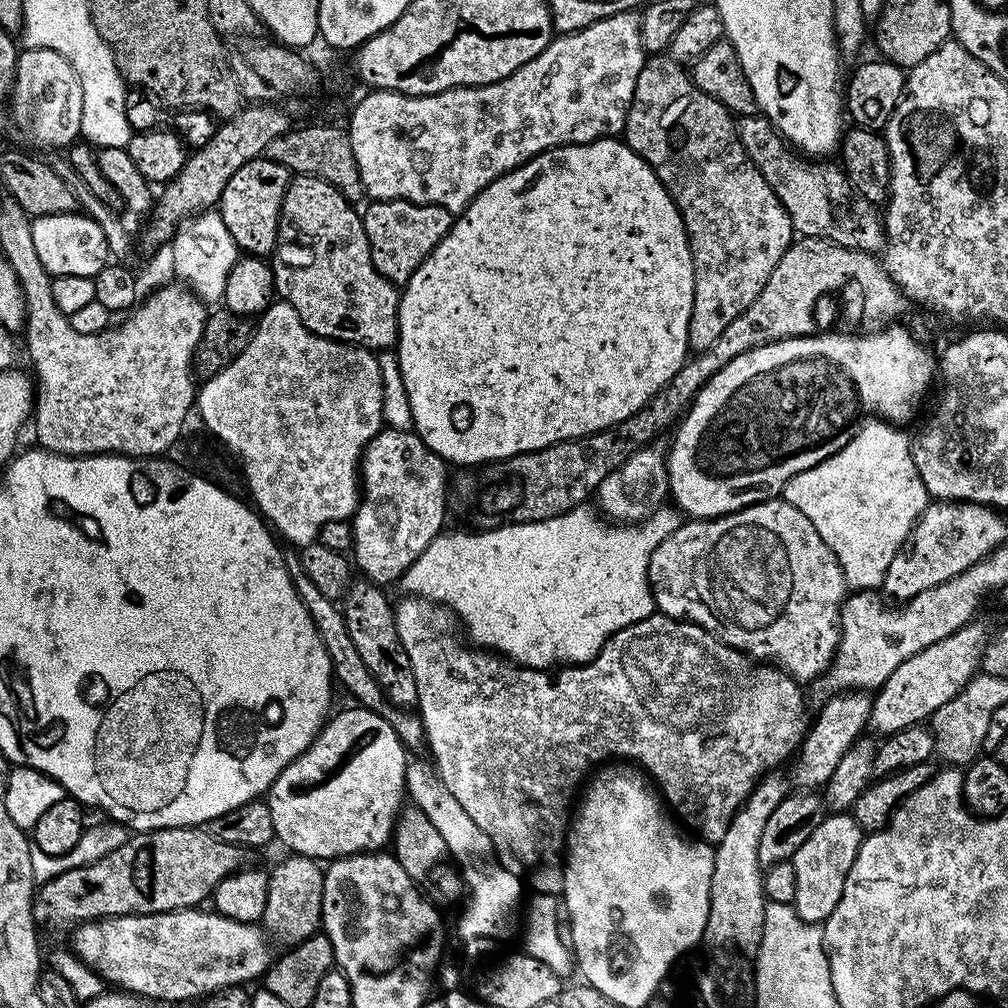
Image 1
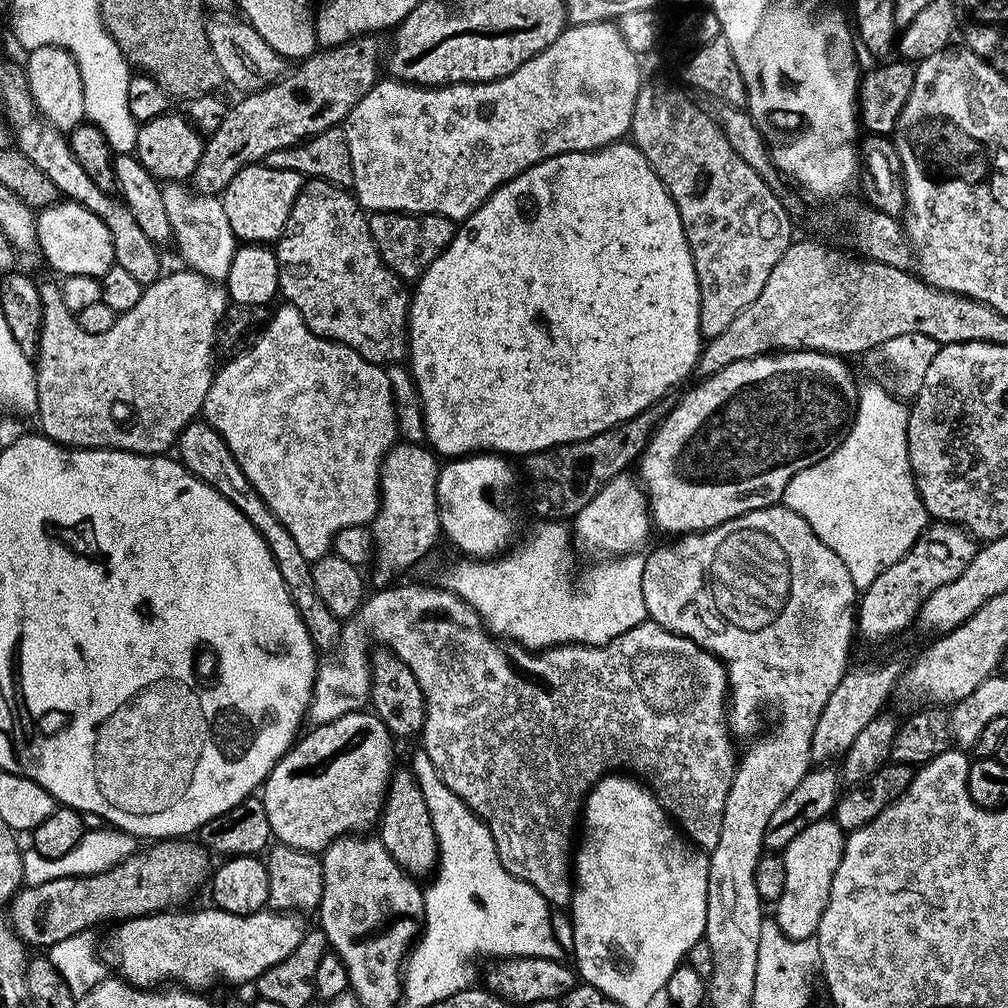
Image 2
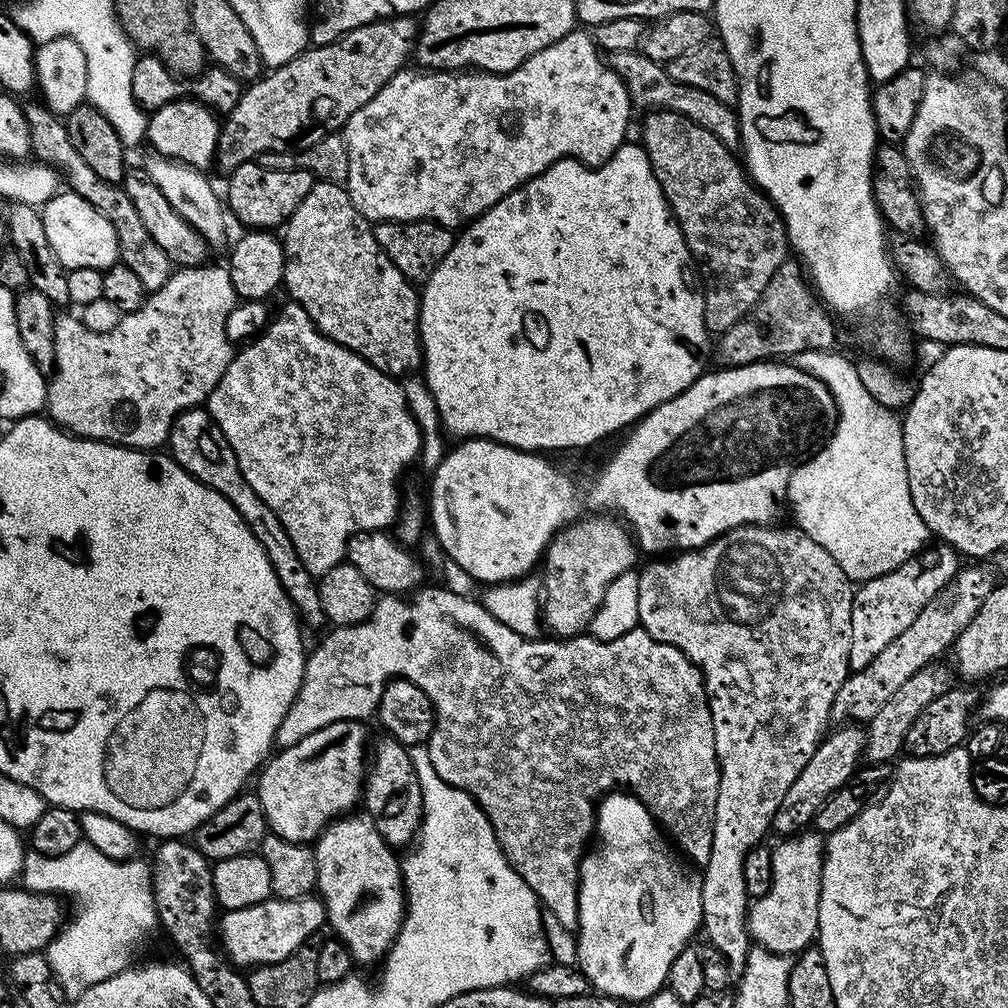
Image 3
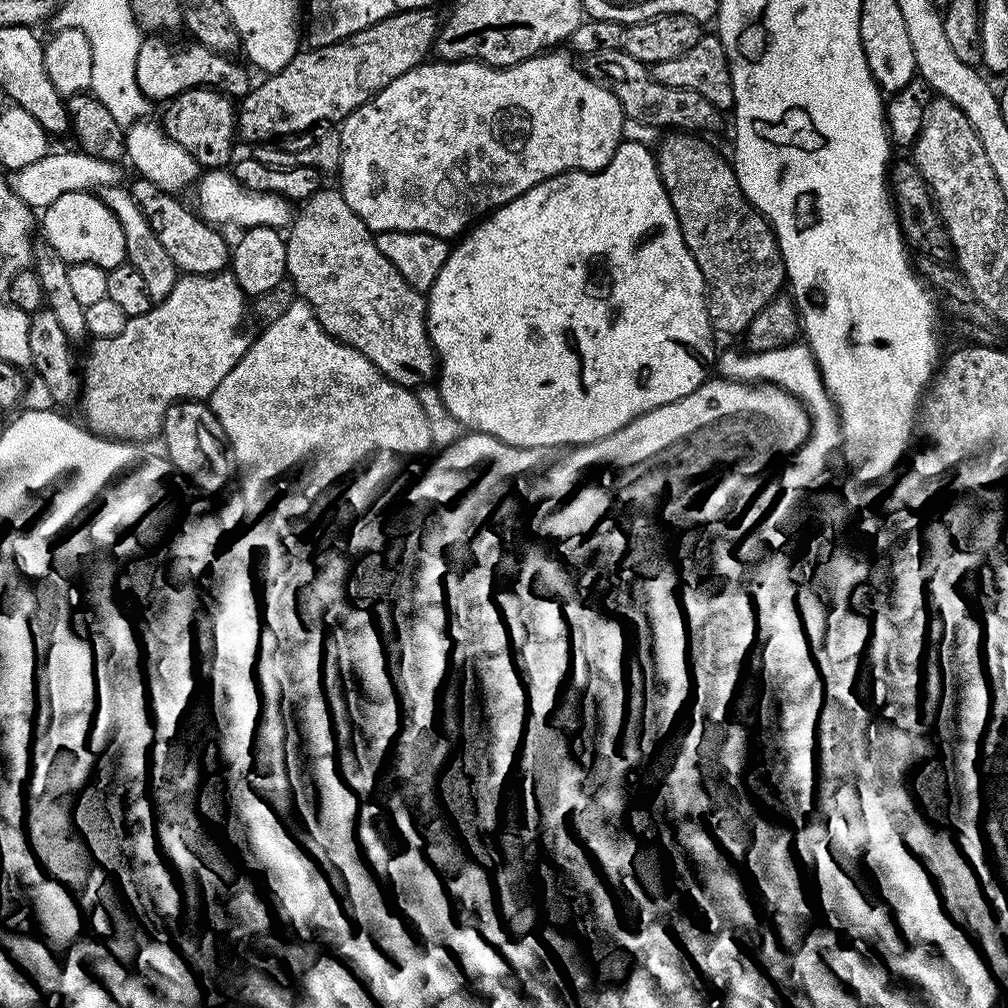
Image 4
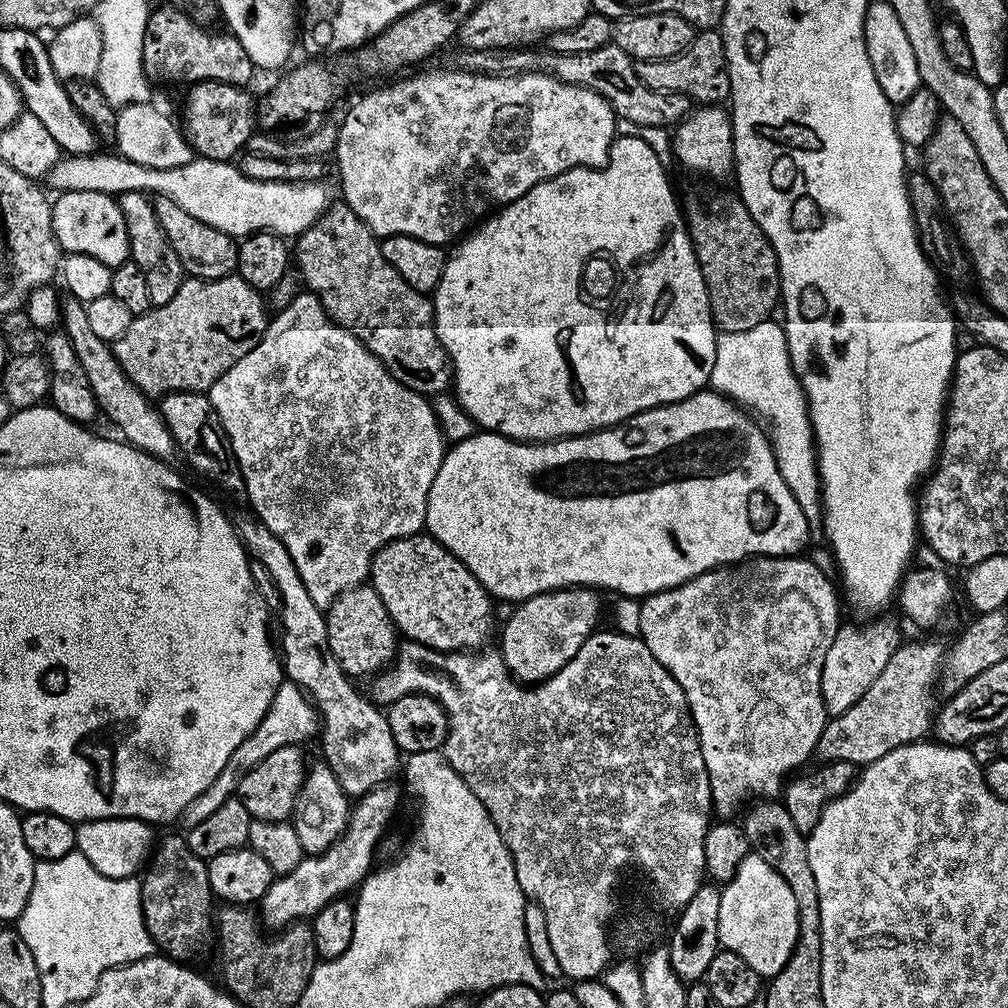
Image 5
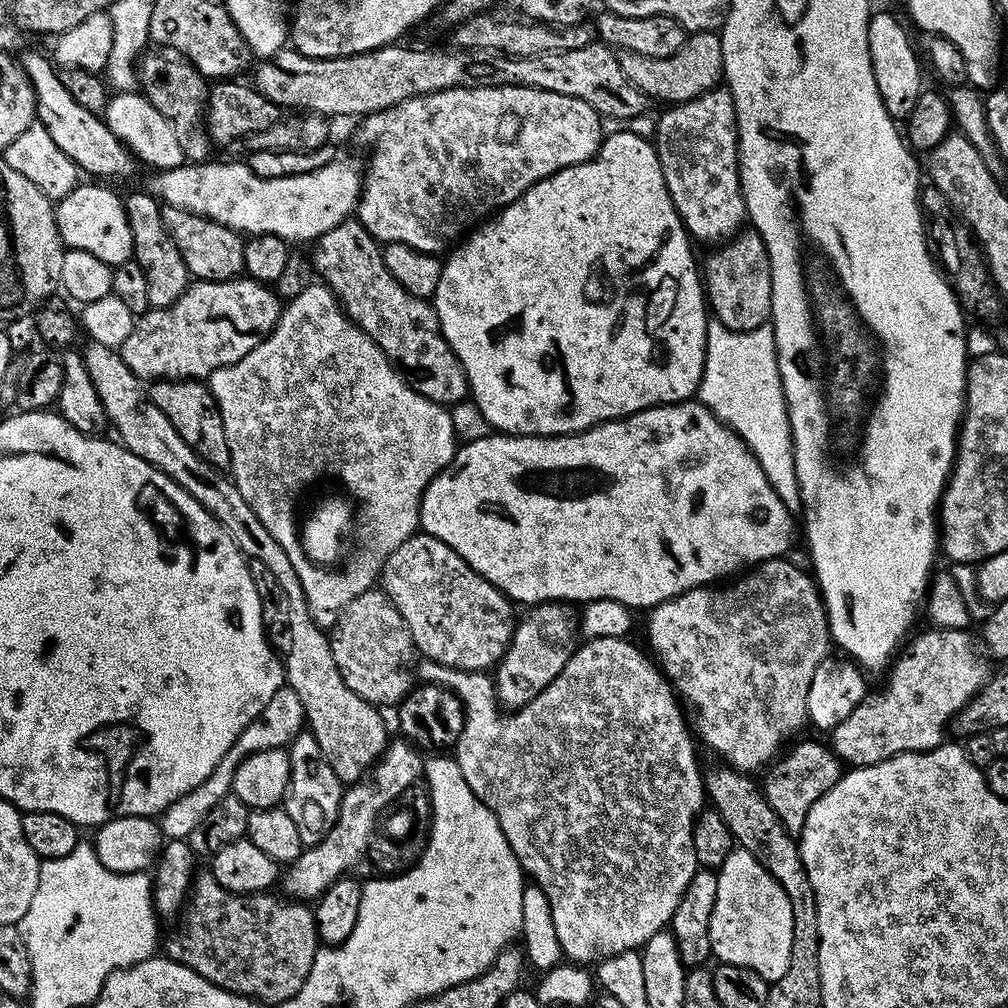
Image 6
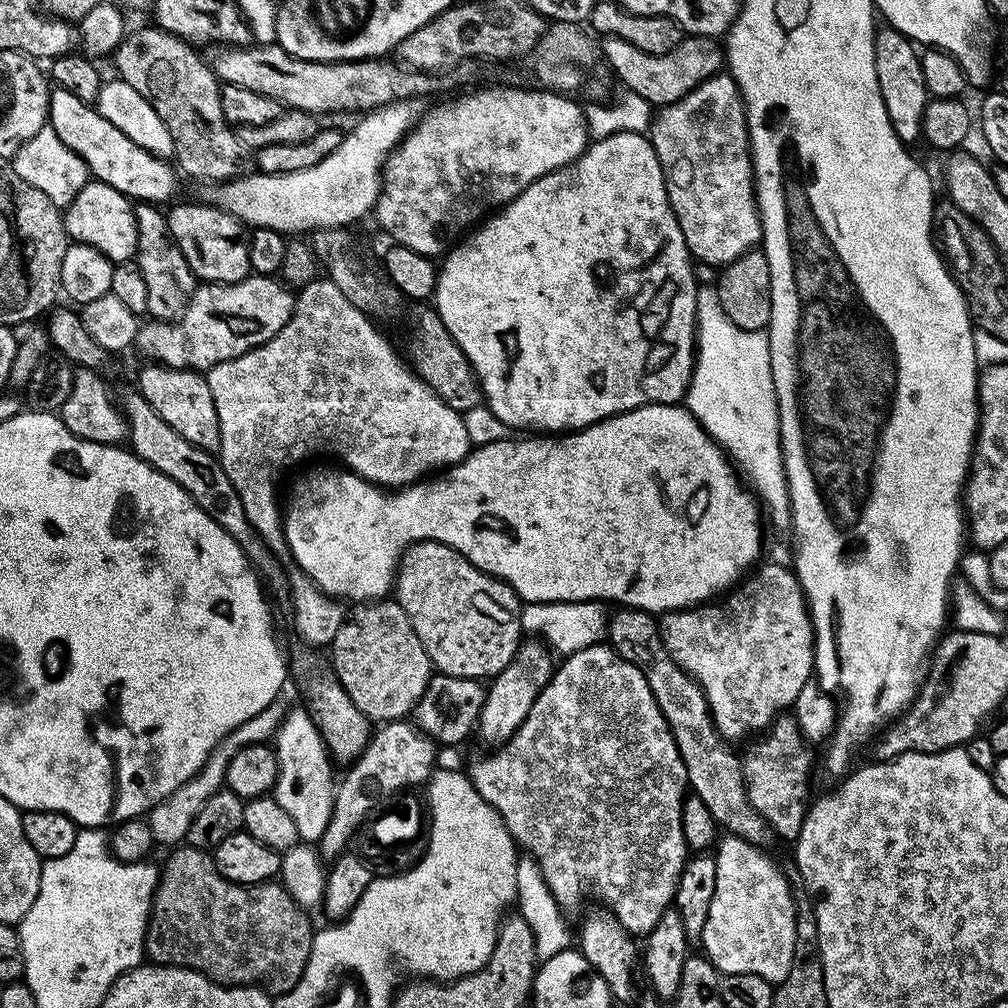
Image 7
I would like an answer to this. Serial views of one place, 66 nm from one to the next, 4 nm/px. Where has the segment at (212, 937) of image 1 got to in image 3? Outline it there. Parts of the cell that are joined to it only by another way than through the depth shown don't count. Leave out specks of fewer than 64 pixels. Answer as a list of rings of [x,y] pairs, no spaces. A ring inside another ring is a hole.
[[[315,895],[300,896],[297,900],[269,898],[242,910],[225,911],[218,920],[218,940],[231,963],[251,970],[262,964],[277,964],[290,958],[290,954],[313,939],[316,931],[320,927],[323,929],[325,924],[324,902]]]

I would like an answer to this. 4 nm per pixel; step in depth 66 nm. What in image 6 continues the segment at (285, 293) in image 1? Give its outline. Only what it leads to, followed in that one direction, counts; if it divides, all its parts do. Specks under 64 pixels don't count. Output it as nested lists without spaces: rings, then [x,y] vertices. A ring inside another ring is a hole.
[[[349,218],[332,230],[326,230],[326,234],[315,241],[314,248],[316,253],[311,253],[310,259],[315,275],[328,285],[329,290],[340,301],[344,313],[379,346],[382,354],[386,354],[389,362],[402,373],[404,380],[415,392],[422,394],[422,398],[430,398],[430,402],[445,406],[469,399],[468,379],[454,350],[442,334],[435,307],[425,297],[410,294],[394,278],[394,274],[386,270],[380,241],[375,240],[359,220]]]

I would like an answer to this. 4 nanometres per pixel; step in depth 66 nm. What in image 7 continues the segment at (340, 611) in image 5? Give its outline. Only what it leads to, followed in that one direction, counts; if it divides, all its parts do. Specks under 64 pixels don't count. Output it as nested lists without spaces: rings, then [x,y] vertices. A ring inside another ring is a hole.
[[[364,602],[359,605],[356,613],[349,615],[332,639],[331,667],[334,669],[340,684],[348,696],[362,710],[362,714],[372,722],[400,722],[416,707],[418,698],[428,685],[428,679],[434,674],[432,660],[426,654],[410,618],[400,605],[395,602]]]

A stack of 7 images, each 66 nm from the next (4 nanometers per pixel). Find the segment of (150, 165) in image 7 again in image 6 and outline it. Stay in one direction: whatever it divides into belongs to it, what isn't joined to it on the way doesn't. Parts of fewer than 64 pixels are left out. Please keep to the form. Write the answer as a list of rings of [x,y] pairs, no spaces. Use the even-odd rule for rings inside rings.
[[[24,52],[18,56],[18,63],[24,69],[32,89],[36,95],[36,120],[54,138],[58,150],[66,154],[76,163],[81,173],[89,172],[89,177],[104,178],[100,176],[128,176],[138,167],[132,152],[125,147],[125,143],[116,137],[104,118],[97,113],[86,110],[86,106],[78,106],[66,86],[62,86],[59,71],[54,67],[53,61],[48,60],[40,52]]]

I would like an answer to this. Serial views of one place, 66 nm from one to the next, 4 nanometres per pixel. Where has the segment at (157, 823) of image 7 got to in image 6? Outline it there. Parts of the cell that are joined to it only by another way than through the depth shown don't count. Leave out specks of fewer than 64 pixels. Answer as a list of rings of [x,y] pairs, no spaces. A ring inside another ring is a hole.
[[[281,686],[266,702],[266,706],[255,716],[244,729],[232,739],[228,747],[224,749],[222,758],[212,767],[212,773],[199,782],[191,785],[189,792],[184,792],[173,804],[169,803],[158,817],[158,823],[163,835],[168,840],[187,840],[190,830],[198,826],[198,822],[209,810],[214,807],[223,796],[229,795],[234,782],[234,770],[250,754],[258,754],[258,750],[270,750],[271,748],[284,748],[292,743],[292,739],[299,736],[305,727],[306,721],[302,702],[294,694],[294,690],[287,686]]]

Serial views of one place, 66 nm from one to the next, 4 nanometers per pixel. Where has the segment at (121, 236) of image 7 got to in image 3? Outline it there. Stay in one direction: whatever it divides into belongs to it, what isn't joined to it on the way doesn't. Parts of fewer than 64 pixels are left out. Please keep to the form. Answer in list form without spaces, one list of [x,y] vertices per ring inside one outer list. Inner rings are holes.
[[[71,190],[57,191],[39,209],[42,226],[46,226],[46,239],[49,240],[58,262],[66,269],[99,268],[101,270],[114,266],[120,258],[118,234],[110,226],[110,218],[98,214],[86,198],[74,194]]]

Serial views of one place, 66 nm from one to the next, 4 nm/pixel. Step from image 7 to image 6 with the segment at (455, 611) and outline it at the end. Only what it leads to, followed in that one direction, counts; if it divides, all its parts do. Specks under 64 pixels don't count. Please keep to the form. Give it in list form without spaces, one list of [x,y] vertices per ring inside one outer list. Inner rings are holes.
[[[418,530],[398,550],[384,557],[384,569],[380,571],[379,587],[388,595],[392,605],[402,614],[410,630],[410,638],[416,644],[417,653],[423,659],[433,660],[447,668],[463,672],[488,672],[495,669],[508,653],[512,642],[514,619],[513,601],[483,580],[453,548],[429,532]]]

